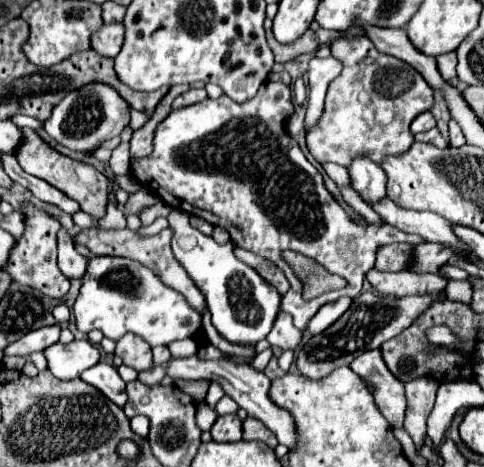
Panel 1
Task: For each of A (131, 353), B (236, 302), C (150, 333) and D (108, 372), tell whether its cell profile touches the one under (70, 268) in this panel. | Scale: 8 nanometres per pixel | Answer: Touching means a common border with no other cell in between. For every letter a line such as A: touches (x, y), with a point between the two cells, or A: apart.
A: apart
B: apart
C: touches (86, 269)
D: apart

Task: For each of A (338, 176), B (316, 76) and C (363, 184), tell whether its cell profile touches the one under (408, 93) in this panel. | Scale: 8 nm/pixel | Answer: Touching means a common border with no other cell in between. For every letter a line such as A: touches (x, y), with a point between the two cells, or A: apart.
A: touches (336, 163)
B: touches (327, 88)
C: touches (366, 158)

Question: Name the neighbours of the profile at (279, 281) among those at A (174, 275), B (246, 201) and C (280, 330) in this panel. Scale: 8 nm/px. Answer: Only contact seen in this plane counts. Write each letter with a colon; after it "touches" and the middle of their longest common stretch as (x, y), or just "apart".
A: apart
B: touches (270, 262)
C: apart

